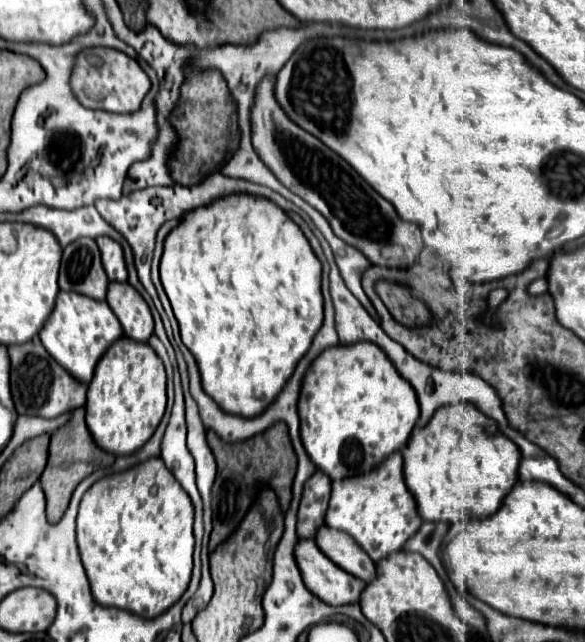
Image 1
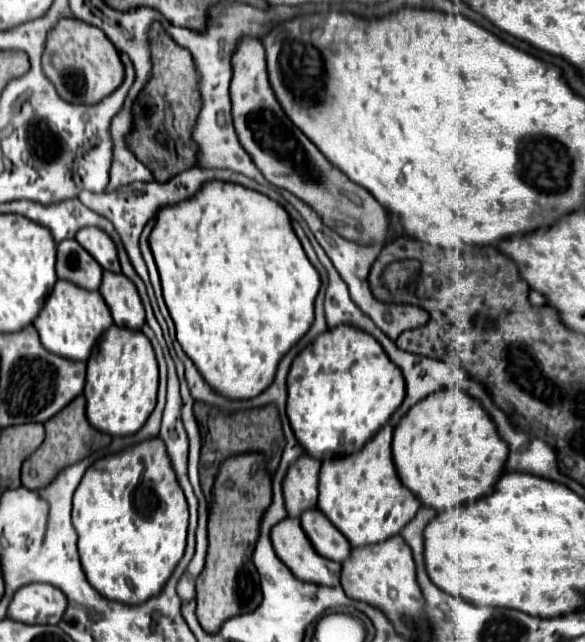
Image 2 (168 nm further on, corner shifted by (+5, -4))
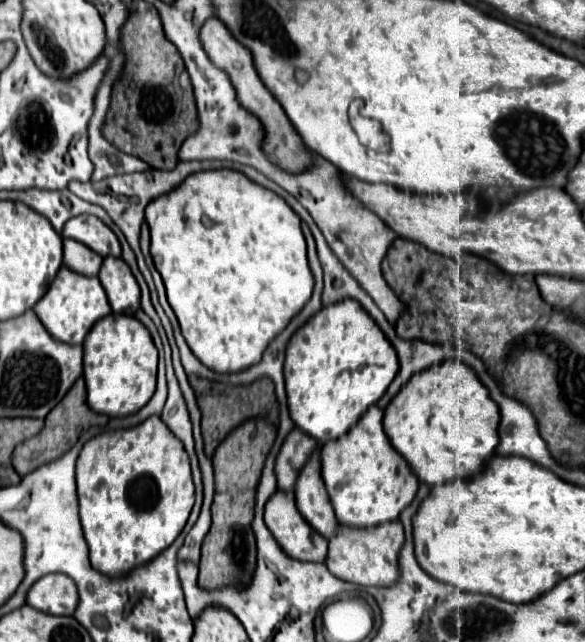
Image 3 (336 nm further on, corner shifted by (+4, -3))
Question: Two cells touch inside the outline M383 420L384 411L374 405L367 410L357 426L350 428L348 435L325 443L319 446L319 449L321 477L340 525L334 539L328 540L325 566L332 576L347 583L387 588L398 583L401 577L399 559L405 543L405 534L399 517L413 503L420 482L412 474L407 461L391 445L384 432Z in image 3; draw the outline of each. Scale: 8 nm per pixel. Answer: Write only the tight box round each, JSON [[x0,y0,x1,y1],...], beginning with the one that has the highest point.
[[319,405,420,530],[325,519,404,587]]

